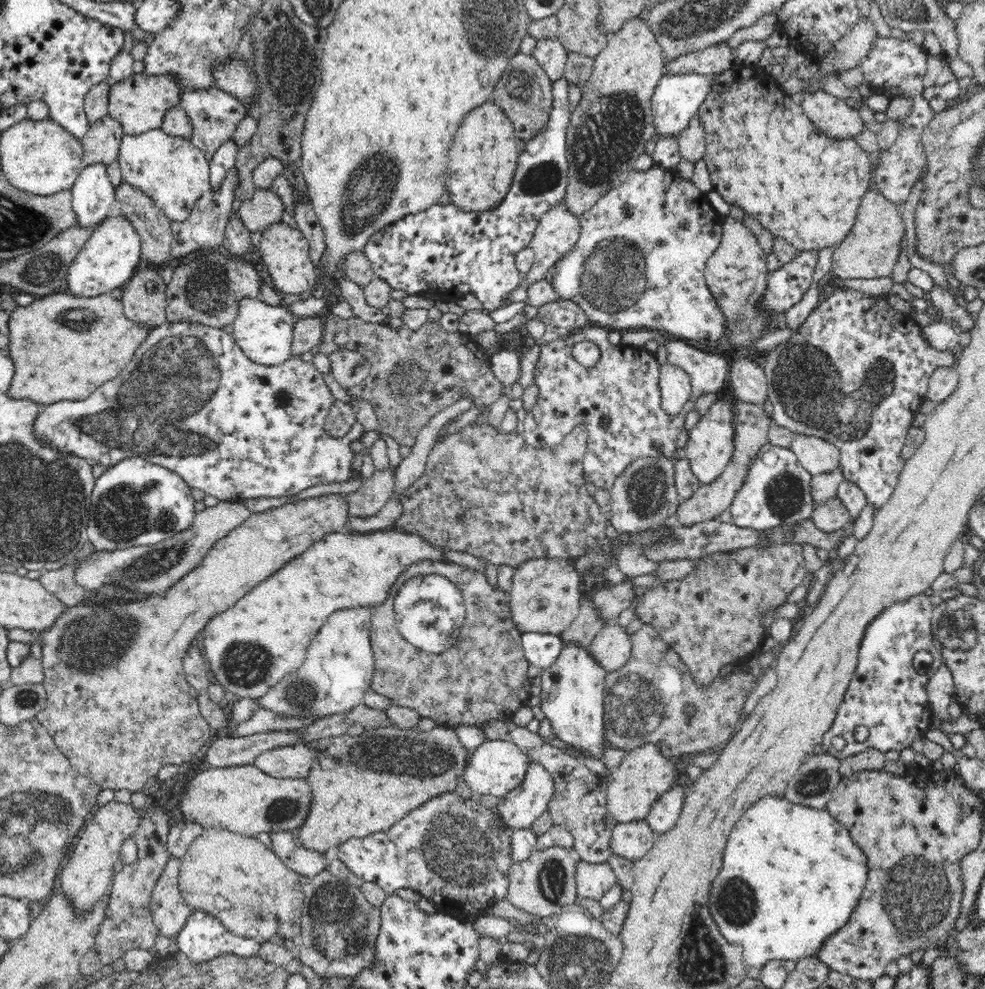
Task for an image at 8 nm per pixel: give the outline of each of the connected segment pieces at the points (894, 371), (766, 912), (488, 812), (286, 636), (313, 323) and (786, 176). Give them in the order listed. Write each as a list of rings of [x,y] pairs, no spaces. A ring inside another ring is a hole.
[[[836,286],[828,300],[819,302],[817,308],[799,326],[792,338],[766,352],[759,358],[759,361],[765,370],[768,383],[768,399],[774,407],[773,424],[787,428],[796,434],[823,438],[837,446],[838,451],[841,453],[837,471],[843,475],[846,482],[852,482],[862,490],[867,503],[873,504],[874,507],[879,509],[888,502],[896,489],[896,484],[898,484],[898,477],[902,473],[903,464],[905,463],[899,458],[900,451],[904,446],[908,431],[912,427],[914,416],[919,412],[920,406],[926,399],[929,378],[937,368],[954,367],[956,355],[952,351],[942,352],[928,345],[928,341],[922,336],[922,329],[911,315],[905,315],[894,310],[886,301],[886,297],[870,297],[854,289],[843,292],[841,286]]]
[[[768,794],[748,808],[732,830],[720,874],[710,888],[708,908],[723,938],[743,950],[746,966],[761,970],[769,961],[797,962],[816,954],[824,940],[850,920],[867,874],[866,855],[856,846],[850,831],[826,809],[794,804],[784,795]]]
[[[446,792],[411,810],[386,832],[365,837],[350,837],[338,846],[337,858],[365,882],[374,882],[388,895],[398,888],[411,888],[435,904],[438,912],[457,919],[474,922],[481,912],[494,903],[507,900],[509,868],[512,866],[510,833],[497,811],[472,797],[466,801],[460,795]]]
[[[390,530],[374,531],[360,534],[336,532],[324,536],[287,562],[268,580],[263,580],[252,590],[240,598],[231,608],[220,612],[220,616],[212,616],[200,632],[200,645],[203,648],[211,679],[224,687],[232,698],[260,698],[286,675],[298,670],[304,662],[308,644],[324,624],[324,620],[344,608],[354,606],[378,606],[386,600],[390,586],[398,578],[398,574],[420,560],[441,560],[442,547],[435,547],[416,534],[399,534]]]
[[[324,316],[296,318],[291,344],[293,355],[301,355],[308,351],[316,352],[316,347],[322,340],[324,324]]]
[[[737,62],[736,64],[732,64],[728,70],[724,70],[722,73],[715,74],[710,78],[708,96],[706,96],[704,102],[700,105],[698,118],[705,131],[706,148],[703,161],[706,163],[708,172],[710,173],[711,190],[720,194],[724,202],[741,208],[746,215],[750,215],[750,217],[756,219],[764,229],[772,233],[772,236],[786,240],[789,246],[792,246],[798,251],[820,251],[822,248],[826,248],[826,246],[836,247],[840,244],[844,240],[844,236],[854,226],[854,220],[856,220],[856,214],[862,197],[869,190],[873,189],[873,185],[870,182],[870,170],[875,167],[872,164],[873,156],[868,151],[864,151],[856,143],[856,139],[852,137],[830,138],[825,136],[821,131],[818,131],[816,126],[805,114],[800,100],[785,93],[776,84],[776,79],[760,66]]]

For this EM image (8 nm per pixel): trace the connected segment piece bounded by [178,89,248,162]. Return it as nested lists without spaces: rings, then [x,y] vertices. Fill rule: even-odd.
[[[208,89],[207,91],[180,92],[178,104],[188,114],[192,122],[192,134],[189,140],[196,148],[202,150],[206,159],[212,160],[214,153],[228,140],[233,140],[238,124],[248,116],[248,109],[241,100],[233,97],[222,89]]]

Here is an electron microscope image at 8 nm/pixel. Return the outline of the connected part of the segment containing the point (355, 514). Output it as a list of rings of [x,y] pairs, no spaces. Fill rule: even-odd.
[[[391,470],[377,471],[355,494],[348,495],[349,517],[368,520],[390,501],[395,486]]]

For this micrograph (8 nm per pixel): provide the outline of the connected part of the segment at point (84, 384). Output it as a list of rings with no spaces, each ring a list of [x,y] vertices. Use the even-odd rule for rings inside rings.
[[[62,291],[36,297],[30,305],[16,307],[8,319],[5,352],[14,365],[8,397],[12,400],[28,399],[42,406],[61,400],[84,400],[101,384],[122,372],[148,333],[146,327],[140,327],[124,316],[121,300],[114,299],[109,293],[86,298]]]

